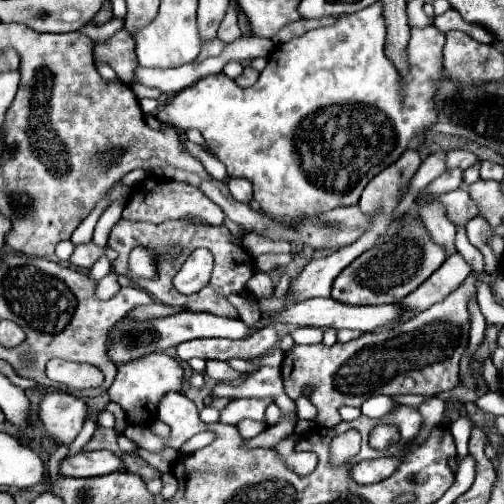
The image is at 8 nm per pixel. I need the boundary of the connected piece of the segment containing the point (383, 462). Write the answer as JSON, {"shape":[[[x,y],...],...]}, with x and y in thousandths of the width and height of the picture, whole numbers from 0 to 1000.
{"shape":[[[750,909],[750,913],[710,917],[694,929],[694,948],[706,960],[742,960],[770,948],[790,921],[794,921],[790,909]]]}

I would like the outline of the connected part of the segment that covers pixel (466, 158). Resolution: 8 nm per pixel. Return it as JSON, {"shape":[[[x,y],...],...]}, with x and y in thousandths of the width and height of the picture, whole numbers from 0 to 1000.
{"shape":[[[893,298],[893,302],[885,302],[885,337],[897,337],[897,333],[925,337],[940,321],[948,321],[948,313],[929,298]]]}

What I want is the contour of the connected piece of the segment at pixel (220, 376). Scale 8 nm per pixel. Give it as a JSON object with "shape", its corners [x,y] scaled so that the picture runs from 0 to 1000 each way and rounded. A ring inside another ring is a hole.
{"shape":[[[413,718],[409,722],[409,742],[421,746],[429,758],[460,758],[460,754],[480,746],[476,738],[452,730],[448,718]]]}

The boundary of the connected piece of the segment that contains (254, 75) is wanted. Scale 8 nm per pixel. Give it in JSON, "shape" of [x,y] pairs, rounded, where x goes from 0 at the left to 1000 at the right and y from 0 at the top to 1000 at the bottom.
{"shape":[[[488,131],[488,135],[484,135],[484,147],[476,147],[464,163],[468,163],[472,171],[480,171],[480,175],[492,175],[492,171],[500,171],[508,159],[512,159],[512,143],[500,139],[496,131]]]}

